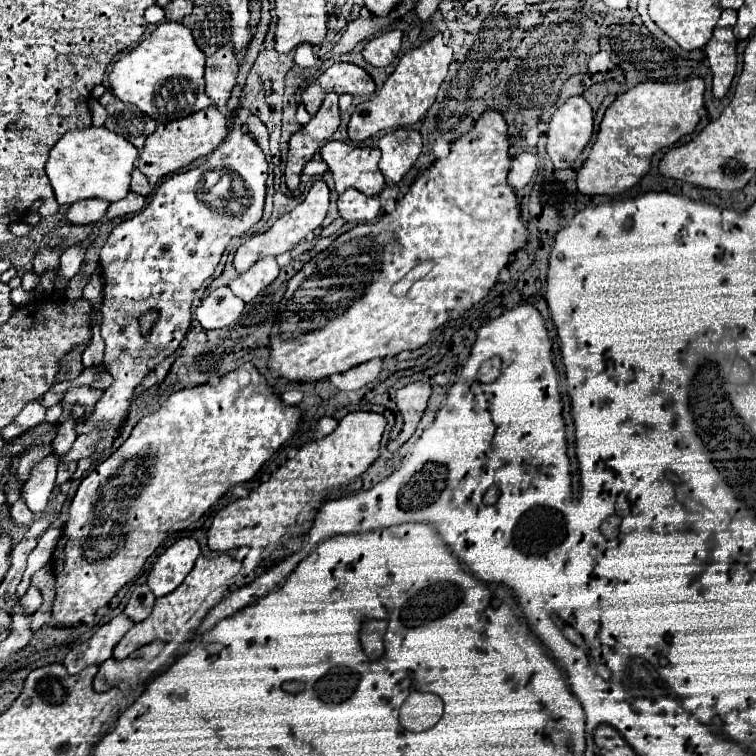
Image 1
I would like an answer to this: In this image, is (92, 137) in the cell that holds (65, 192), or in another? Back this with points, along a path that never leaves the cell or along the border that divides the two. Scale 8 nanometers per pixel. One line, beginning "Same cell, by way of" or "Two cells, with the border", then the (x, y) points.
Same cell, by way of (68, 187), (79, 169), (85, 142)

